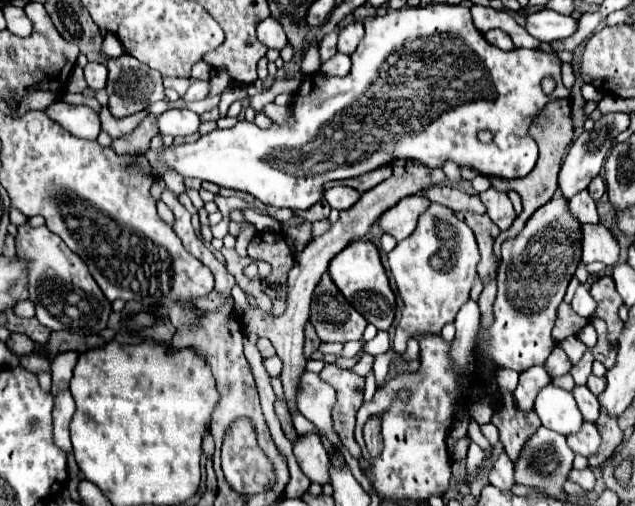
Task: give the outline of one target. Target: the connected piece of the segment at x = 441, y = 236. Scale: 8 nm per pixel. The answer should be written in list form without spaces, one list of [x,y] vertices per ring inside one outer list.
[[[432,203],[430,209],[418,219],[414,233],[408,239],[398,241],[398,245],[388,253],[388,263],[402,295],[404,311],[396,327],[392,351],[375,357],[373,372],[377,388],[386,381],[394,353],[402,355],[410,337],[440,333],[446,323],[454,321],[458,309],[470,299],[472,283],[478,277],[478,261],[480,251],[472,229],[458,219],[452,209],[440,203]]]

